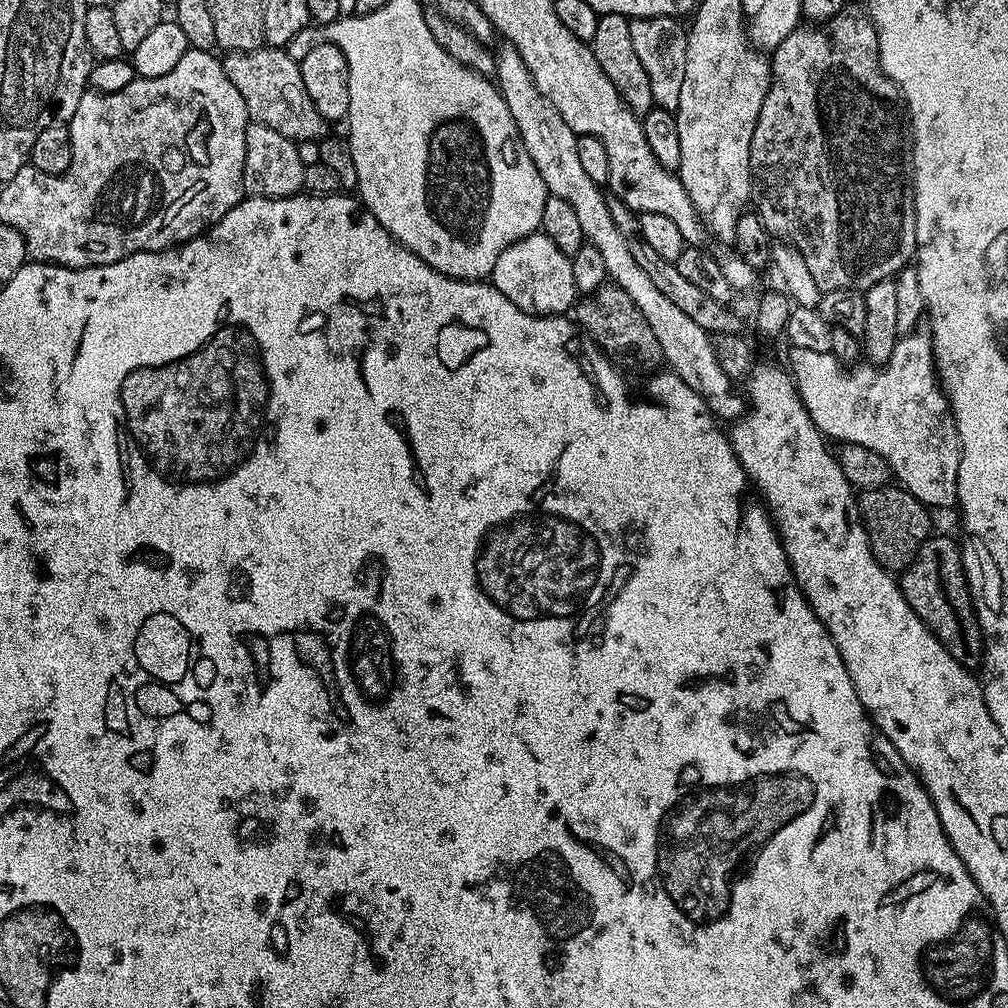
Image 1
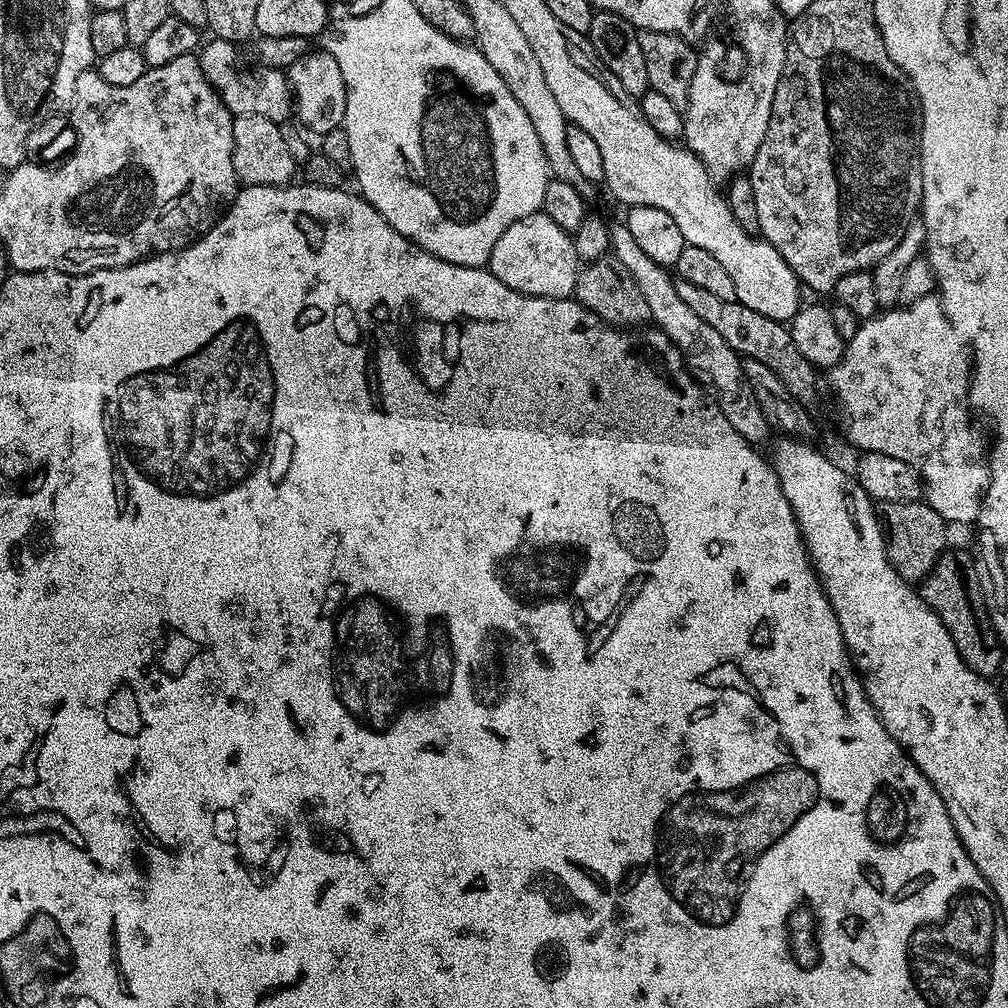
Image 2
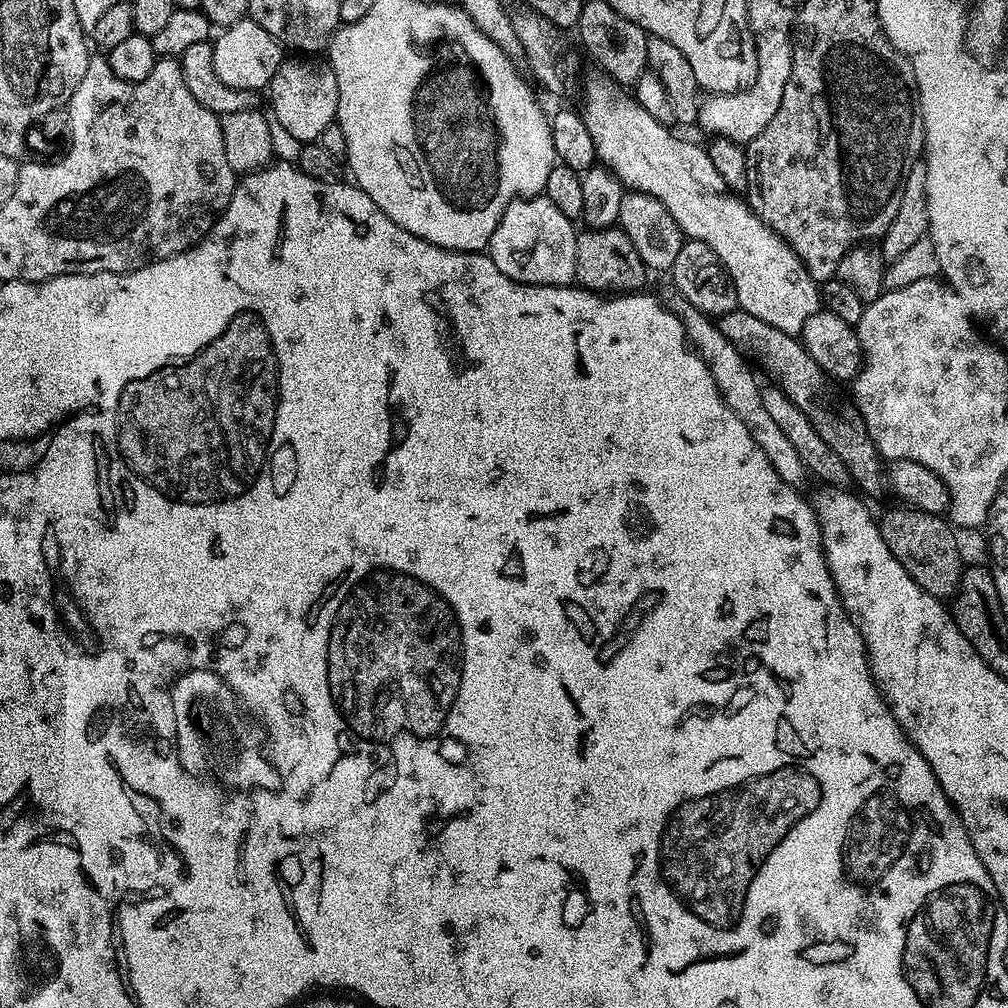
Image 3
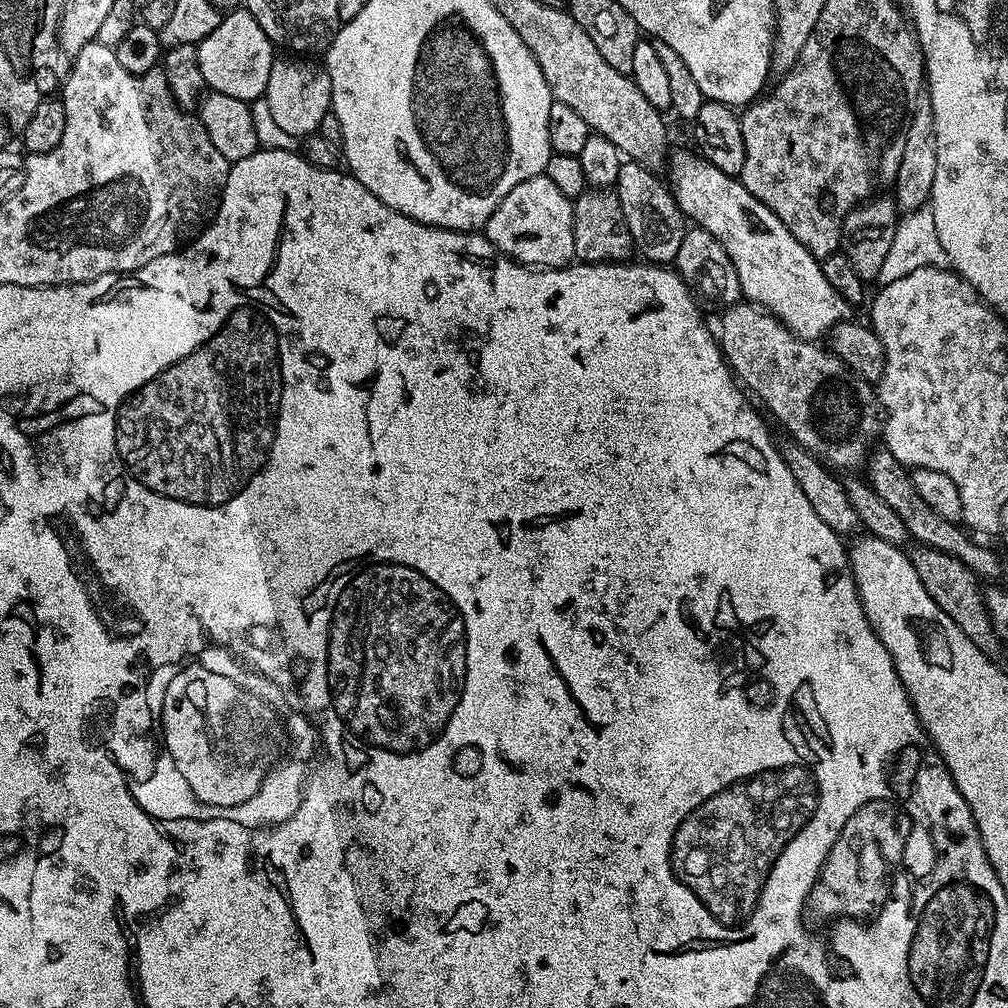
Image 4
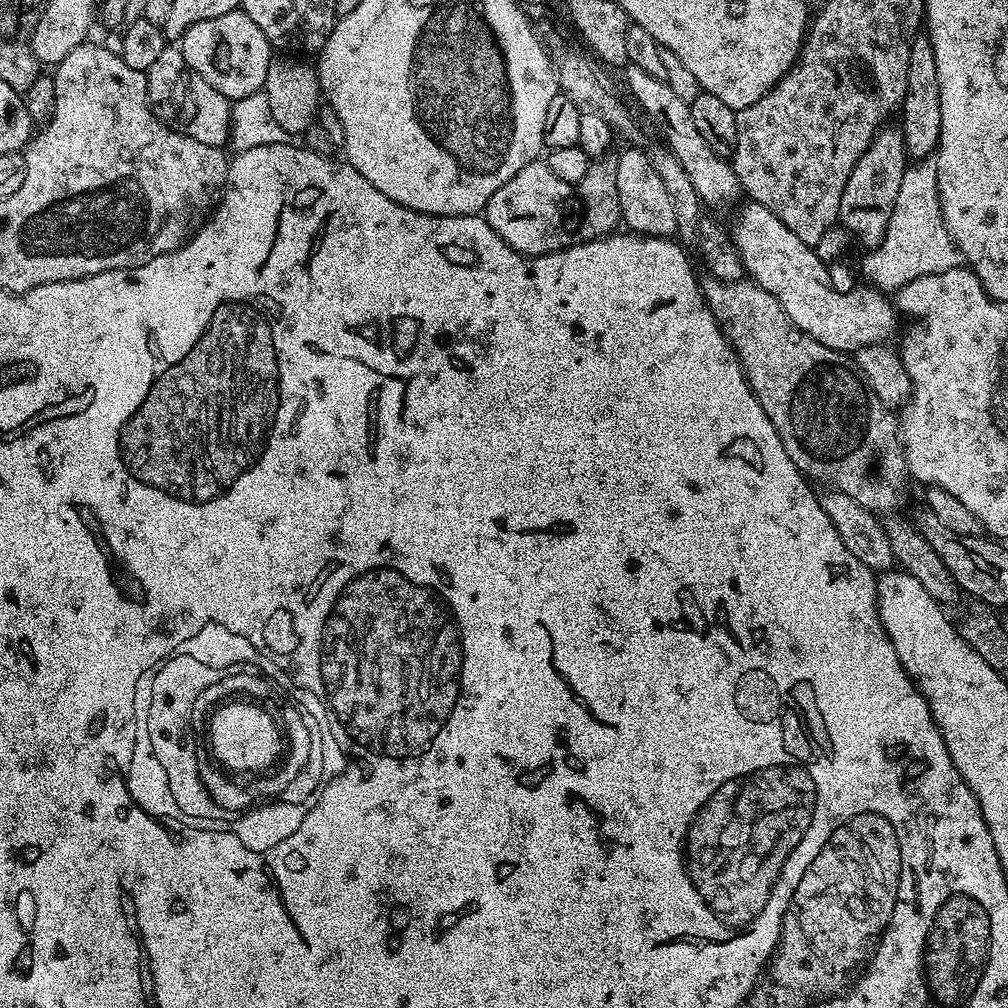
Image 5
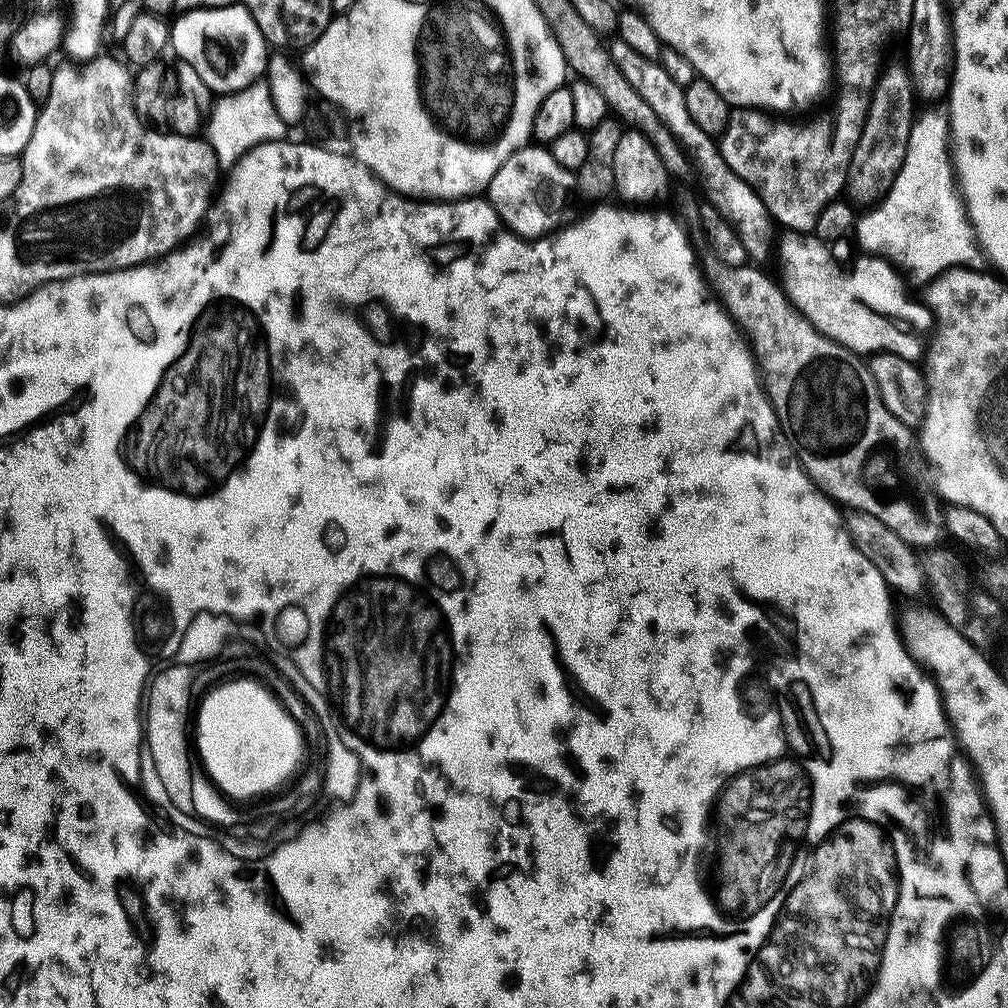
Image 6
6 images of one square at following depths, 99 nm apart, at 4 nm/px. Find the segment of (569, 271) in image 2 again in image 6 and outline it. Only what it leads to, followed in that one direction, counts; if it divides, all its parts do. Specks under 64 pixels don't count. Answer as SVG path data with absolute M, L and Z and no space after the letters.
M525 146L510 154L498 174L490 178L486 198L509 232L521 238L535 238L549 235L561 223L560 215L571 192L574 192L574 174L554 159L552 151L544 146Z

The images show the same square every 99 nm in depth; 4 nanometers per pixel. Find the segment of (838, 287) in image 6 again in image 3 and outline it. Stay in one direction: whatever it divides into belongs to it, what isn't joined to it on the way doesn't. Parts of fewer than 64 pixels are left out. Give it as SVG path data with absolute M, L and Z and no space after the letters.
M595 74L584 84L584 108L582 107L582 115L586 122L586 130L590 130L590 138L594 138L594 150L596 151L596 159L607 167L614 175L624 183L625 189L633 192L645 192L654 198L658 198L658 202L662 202L662 206L666 206L666 210L670 210L674 222L678 222L681 232L689 240L697 240L698 242L706 242L706 246L710 246L714 250L714 254L718 254L718 258L726 266L726 270L730 274L730 278L736 287L736 303L741 309L750 314L754 314L754 318L762 318L762 322L770 322L770 326L774 326L777 330L782 330L786 334L799 337L803 330L806 320L814 315L815 312L821 310L820 289L817 281L810 278L810 274L806 270L806 266L798 258L798 254L794 254L794 250L790 250L790 246L781 236L774 230L770 230L770 226L766 226L766 222L762 222L762 218L758 218L752 207L748 205L747 199L741 198L737 193L732 192L726 186L726 182L722 182L722 177L718 175L718 170L714 170L714 162L710 162L707 147L695 144L692 140L683 140L680 136L672 133L673 129L669 125L658 122L658 118L650 118L650 114L646 114L646 110L642 110L642 106L638 103L635 95L628 96L623 87L616 81L603 74Z

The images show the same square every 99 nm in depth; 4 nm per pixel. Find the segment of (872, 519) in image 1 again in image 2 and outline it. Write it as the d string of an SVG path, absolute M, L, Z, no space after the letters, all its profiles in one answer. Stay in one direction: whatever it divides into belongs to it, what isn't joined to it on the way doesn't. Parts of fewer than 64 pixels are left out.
M911 500L910 502L879 502L878 519L886 558L894 570L909 582L925 580L934 570L938 558L949 547L948 531L949 525L927 502Z

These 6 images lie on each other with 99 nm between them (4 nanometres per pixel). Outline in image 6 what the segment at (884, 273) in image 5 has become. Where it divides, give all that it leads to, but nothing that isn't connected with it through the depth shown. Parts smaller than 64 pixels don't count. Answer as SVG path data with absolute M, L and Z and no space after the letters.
M947 111L924 112L915 117L910 130L905 160L897 176L887 185L886 191L879 197L877 208L861 215L854 225L854 237L865 253L882 256L896 265L901 273L913 276L921 286L927 286L937 280L944 272L952 268L983 269L986 255L976 240L976 232L968 220L968 209L958 191L958 181L954 175L954 165L950 155L950 137L952 127Z

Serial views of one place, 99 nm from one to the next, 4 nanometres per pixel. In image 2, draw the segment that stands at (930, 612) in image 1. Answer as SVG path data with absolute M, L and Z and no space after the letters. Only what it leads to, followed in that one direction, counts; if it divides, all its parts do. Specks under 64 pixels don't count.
M945 550L938 558L934 570L925 580L919 581L918 594L942 618L942 626L950 630L950 638L954 638L954 646L958 646L958 654L962 662L979 676L995 677L1000 663L1006 656L1005 649L1000 647L1000 638L992 628L988 617L988 608L984 604L984 592L980 588L980 573L975 559L972 560L964 552Z

